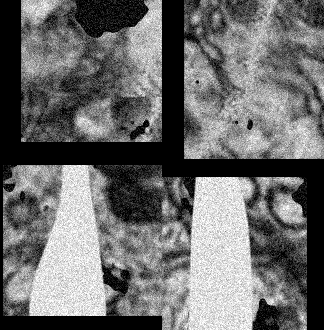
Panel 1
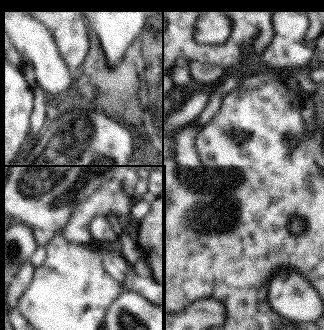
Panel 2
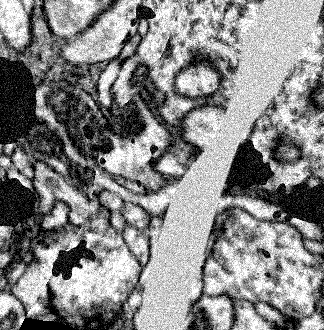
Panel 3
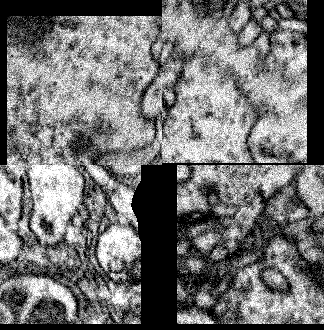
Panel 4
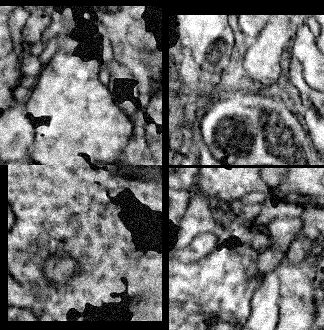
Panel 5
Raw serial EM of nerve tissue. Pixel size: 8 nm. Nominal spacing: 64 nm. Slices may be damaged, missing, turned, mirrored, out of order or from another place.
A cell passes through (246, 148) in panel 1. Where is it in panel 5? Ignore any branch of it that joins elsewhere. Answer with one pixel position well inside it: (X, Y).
(80, 132)

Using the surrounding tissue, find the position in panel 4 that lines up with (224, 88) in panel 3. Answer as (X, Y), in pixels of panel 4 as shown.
(82, 136)

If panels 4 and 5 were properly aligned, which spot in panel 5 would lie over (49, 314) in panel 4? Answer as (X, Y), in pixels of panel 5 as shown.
(229, 131)

